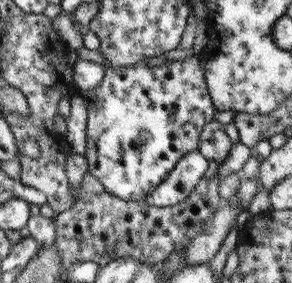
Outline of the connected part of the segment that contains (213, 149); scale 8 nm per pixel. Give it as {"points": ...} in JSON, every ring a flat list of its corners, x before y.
{"points":[[217,120,205,125,201,132,200,144,197,151,209,160,222,163,230,155,232,141,224,130,225,125]]}

